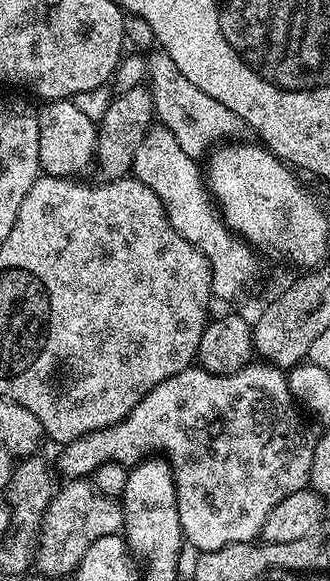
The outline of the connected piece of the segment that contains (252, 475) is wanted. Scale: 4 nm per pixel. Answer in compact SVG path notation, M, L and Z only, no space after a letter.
M254 361L249 366L239 369L239 373L231 373L230 375L216 375L210 371L204 371L200 365L190 365L186 371L175 373L175 377L167 377L167 381L163 381L159 385L155 385L155 389L151 389L151 393L147 393L135 405L135 409L131 409L131 413L123 421L119 421L110 427L104 427L98 431L87 433L83 437L79 437L75 441L64 444L60 448L61 456L55 461L55 467L62 471L63 474L69 475L70 480L80 479L82 477L92 476L95 469L99 469L99 465L104 463L120 463L122 465L136 465L143 459L156 456L160 453L169 468L173 470L173 484L175 485L175 493L177 494L177 508L179 509L179 525L186 544L189 543L193 547L197 547L198 552L214 551L215 549L223 549L223 545L231 545L232 543L251 543L260 536L264 523L267 521L267 515L279 505L285 497L291 496L297 490L303 490L309 487L309 474L311 473L311 465L313 464L314 440L309 440L309 435L305 432L305 423L301 420L302 412L299 410L298 404L295 402L286 372L282 368L274 367L272 363L264 361Z

